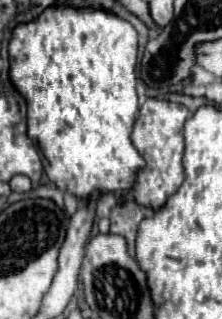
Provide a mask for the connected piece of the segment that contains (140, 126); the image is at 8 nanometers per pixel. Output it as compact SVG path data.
M149 97L143 103L143 107L139 109L139 117L137 117L133 133L131 133L131 141L133 141L135 149L145 159L145 167L137 171L135 185L131 191L131 197L137 203L141 203L145 207L159 209L167 201L167 197L173 195L179 189L179 185L183 183L183 165L181 165L183 123L189 117L191 117L191 111L185 105L155 99L155 97Z

